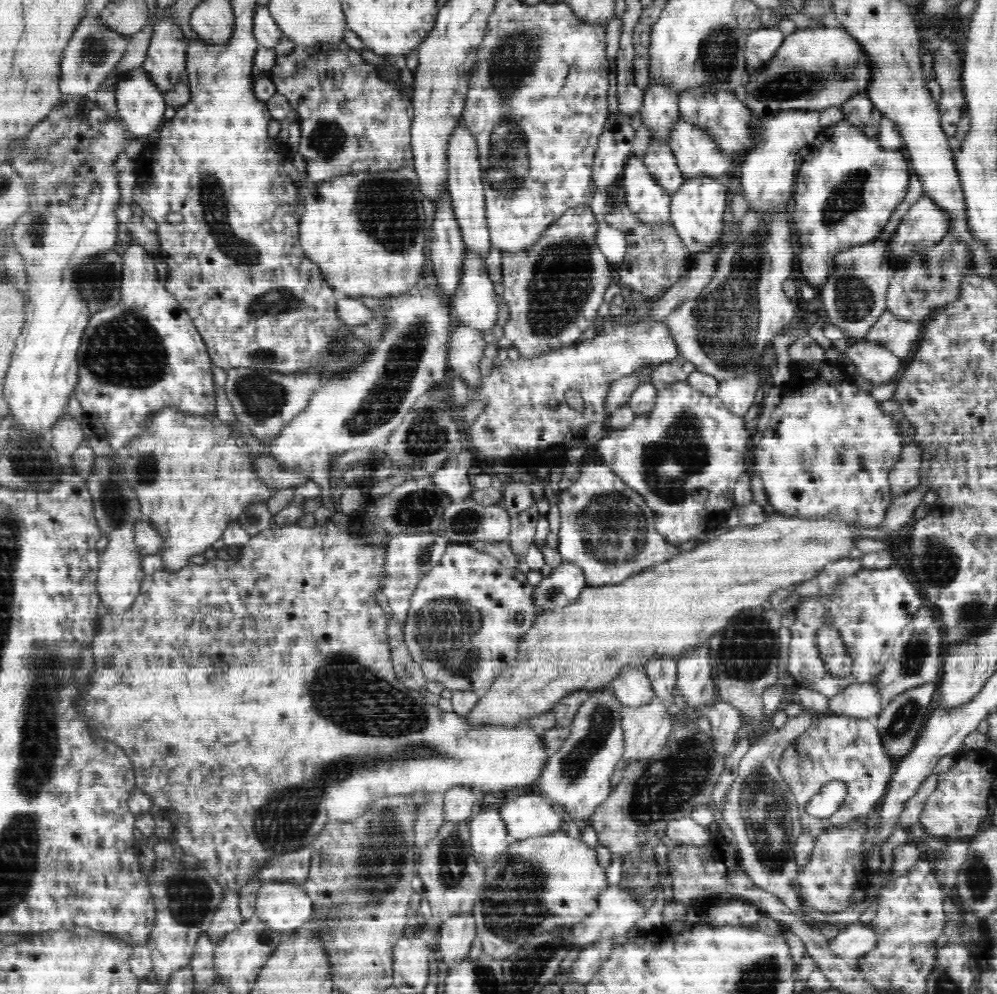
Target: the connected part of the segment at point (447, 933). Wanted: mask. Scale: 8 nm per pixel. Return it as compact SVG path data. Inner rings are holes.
M473 914L454 916L454 920L448 920L446 924L442 924L440 950L444 956L444 964L452 966L464 960L472 948L474 938L476 938L476 922Z

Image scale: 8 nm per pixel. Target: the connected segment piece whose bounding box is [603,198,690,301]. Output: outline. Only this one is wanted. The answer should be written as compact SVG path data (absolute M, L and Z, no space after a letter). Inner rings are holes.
M622 198L610 204L603 220L624 232L626 236L628 249L616 277L616 282L620 287L626 286L632 292L637 292L645 299L653 301L660 299L666 290L670 290L672 285L687 273L690 267L690 251L686 250L686 246L671 223L662 228L647 227L647 224L639 222L638 217L630 211Z

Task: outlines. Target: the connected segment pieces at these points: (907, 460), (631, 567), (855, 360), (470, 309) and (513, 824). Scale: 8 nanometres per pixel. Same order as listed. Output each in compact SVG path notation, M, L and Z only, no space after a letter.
M910 442L902 450L898 464L892 466L888 474L889 488L892 499L902 496L904 492L912 490L920 482L920 466L922 466L922 452L918 452L920 444Z
M592 462L584 466L578 480L566 492L562 492L560 500L556 501L561 517L558 552L564 561L582 567L588 582L587 586L601 587L621 583L628 579L628 576L652 568L655 564L666 562L680 553L678 545L670 544L661 534L658 534L654 526L655 514L652 514L650 507L646 506L642 496L634 492L630 486L626 486L622 478L616 476L614 471L602 462Z
M874 341L847 346L843 354L850 358L856 372L869 380L873 386L886 384L896 378L898 370L902 368L900 357Z
M466 250L461 283L450 307L460 323L480 331L482 336L497 324L499 318L500 304L494 286L485 259Z
M536 794L518 796L516 800L502 805L498 811L510 840L544 836L565 827L565 820L554 811L552 805Z

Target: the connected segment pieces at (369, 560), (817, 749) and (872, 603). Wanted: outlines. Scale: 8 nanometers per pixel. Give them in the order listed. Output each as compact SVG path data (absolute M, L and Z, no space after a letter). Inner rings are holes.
M364 493L364 496L366 496L364 504L360 506L358 511L350 514L350 521L347 528L341 528L339 530L338 526L334 525L331 521L328 521L324 526L315 525L310 528L296 526L295 522L287 526L282 526L282 528L277 528L277 526L272 525L270 529L263 530L257 535L250 537L250 540L242 546L238 560L217 558L208 560L204 564L190 563L176 571L161 569L151 575L145 575L144 580L142 580L140 592L128 611L118 614L110 614L110 612L107 612L101 616L99 625L97 625L97 633L95 633L92 644L90 644L90 648L86 654L94 662L94 674L90 678L90 684L82 688L82 698L75 700L76 707L80 711L84 711L84 716L86 716L85 721L93 732L102 737L102 740L113 741L114 744L122 748L133 764L133 771L136 776L136 788L140 792L148 794L151 802L161 808L161 814L172 824L173 829L170 838L178 843L178 846L180 846L194 866L206 870L210 876L214 877L214 880L217 880L217 883L224 890L238 892L254 876L256 870L262 867L267 860L292 851L297 851L302 846L306 846L302 842L312 842L318 834L321 834L322 828L330 820L340 820L340 823L356 820L366 812L369 804L376 799L394 795L410 795L412 792L418 792L418 790L432 792L434 794L444 794L450 788L455 787L474 789L479 791L480 794L482 792L502 792L502 788L530 788L530 786L536 786L537 780L539 776L542 776L542 771L546 766L546 760L550 758L548 748L545 748L544 736L538 733L536 729L530 728L528 724L520 724L516 727L502 725L490 726L490 728L470 728L470 724L466 724L466 720L462 720L462 716L458 716L454 712L442 711L438 706L427 704L423 691L412 690L397 679L397 675L393 670L393 661L391 660L392 652L388 642L389 637L386 635L389 618L384 614L384 610L380 608L374 597L376 596L376 592L381 590L379 577L382 576L384 573L383 569L386 568L387 542L376 543L372 539L372 536L391 536L392 534L387 533L384 529L378 527L378 525L372 525L370 523L370 519L366 515L368 514L368 504L374 504L377 498L370 497L368 493Z
M830 714L826 718L820 718L818 726L808 728L782 752L780 758L782 777L794 793L802 831L810 831L814 840L829 828L845 826L856 818L867 818L872 814L872 810L877 810L876 806L880 805L880 800L883 800L896 766L882 746L882 737L878 728L874 726L875 722L875 718ZM836 780L848 786L848 796L840 804L840 808L828 818L809 815L806 804L810 802L812 796L818 794L828 782Z
M862 568L854 576L844 576L830 593L806 596L794 608L796 620L790 626L788 672L798 687L809 688L834 696L854 683L876 682L883 666L893 657L893 642L913 616L924 607L924 599L910 581L904 568ZM822 626L834 626L847 653L852 658L852 673L848 677L834 677L826 671L818 653L817 632Z

